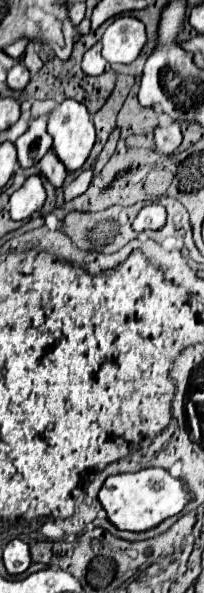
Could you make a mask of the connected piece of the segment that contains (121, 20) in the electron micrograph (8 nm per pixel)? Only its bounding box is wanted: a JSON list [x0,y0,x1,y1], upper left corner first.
[103,16,145,64]

